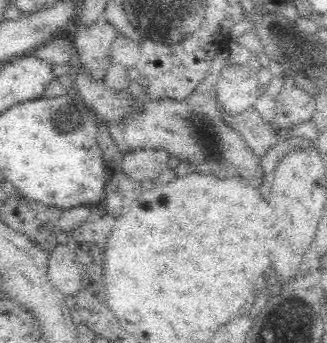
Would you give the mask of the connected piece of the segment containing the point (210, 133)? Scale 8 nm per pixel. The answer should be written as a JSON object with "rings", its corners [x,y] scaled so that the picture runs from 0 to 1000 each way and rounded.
{"rings":[[[697,146],[667,152],[645,181],[624,233],[593,268],[557,292],[480,286],[437,265],[434,248],[404,236],[376,262],[404,283],[404,321],[349,356],[318,356],[349,414],[376,443],[422,434],[502,434],[520,458],[569,469],[584,481],[581,501],[642,507],[667,519],[740,513],[746,525],[783,531],[807,525],[792,464],[746,405],[685,350],[664,303],[661,242],[682,198],[706,184]]]}

